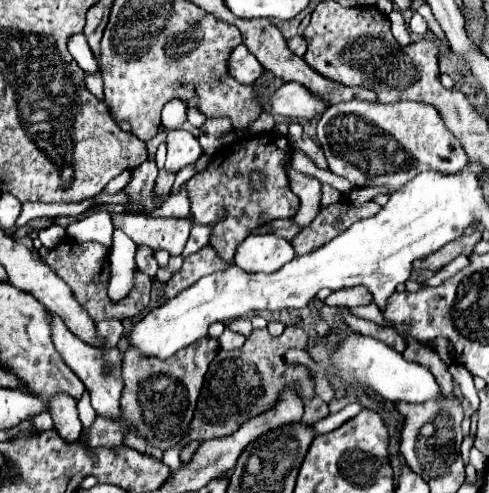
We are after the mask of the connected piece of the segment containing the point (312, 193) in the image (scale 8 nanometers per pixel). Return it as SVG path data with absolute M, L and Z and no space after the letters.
M288 165L288 175L290 175L292 191L300 197L300 209L298 209L296 217L294 217L294 223L304 229L320 213L322 185L316 179L310 179L310 177L306 177L302 173L296 173L290 165Z

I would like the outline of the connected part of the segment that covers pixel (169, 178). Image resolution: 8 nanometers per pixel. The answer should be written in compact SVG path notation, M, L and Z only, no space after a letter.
M160 169L160 173L158 173L158 181L156 181L156 189L158 189L160 193L168 193L168 189L170 189L172 183L174 183L174 177L176 177L176 175L172 175L172 173Z

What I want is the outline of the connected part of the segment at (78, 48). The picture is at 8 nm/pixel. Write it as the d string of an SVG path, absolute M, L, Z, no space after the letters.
M76 33L72 35L72 39L68 39L68 51L74 55L74 59L78 61L78 65L84 69L84 71L98 71L98 65L96 65L96 59L84 39L82 33Z

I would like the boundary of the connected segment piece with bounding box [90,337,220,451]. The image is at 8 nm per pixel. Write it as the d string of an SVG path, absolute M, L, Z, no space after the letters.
M212 337L200 339L164 361L156 357L144 357L134 349L128 349L122 359L124 389L120 397L120 417L96 417L96 421L90 427L90 445L94 449L118 449L124 445L126 431L130 429L134 429L136 435L140 435L142 439L146 439L146 443L152 443L160 451L178 445L188 435L188 427L196 409L204 375L218 349L218 341Z

